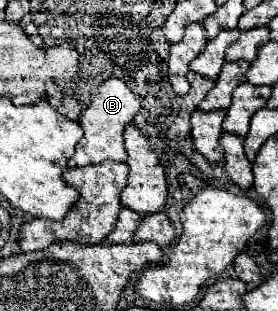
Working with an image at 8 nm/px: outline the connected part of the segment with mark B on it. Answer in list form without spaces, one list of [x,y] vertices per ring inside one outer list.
[[[106,79],[102,85],[92,87],[90,101],[86,109],[80,113],[80,127],[84,131],[84,137],[80,143],[76,143],[76,153],[68,161],[68,167],[84,167],[102,163],[106,159],[110,161],[126,161],[126,149],[122,143],[122,131],[128,123],[132,123],[134,115],[140,111],[140,99],[126,87],[120,79]]]

